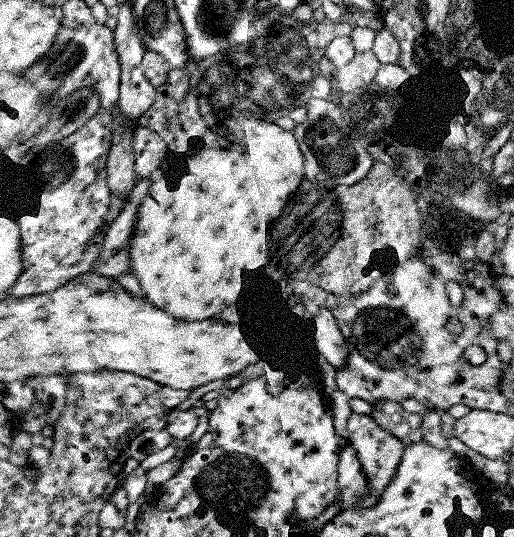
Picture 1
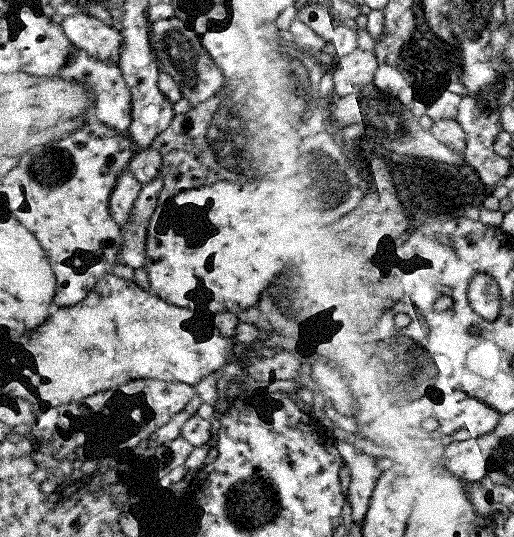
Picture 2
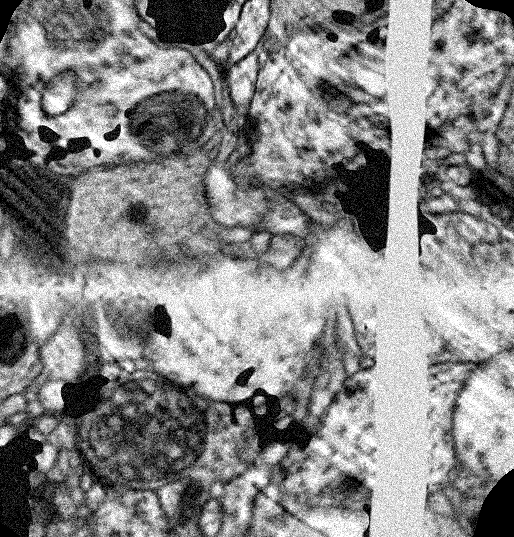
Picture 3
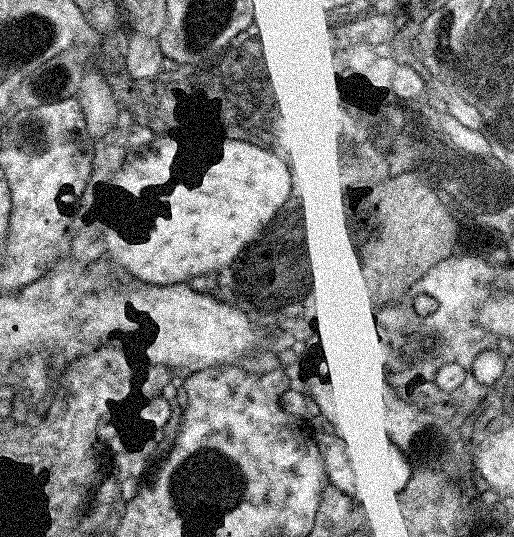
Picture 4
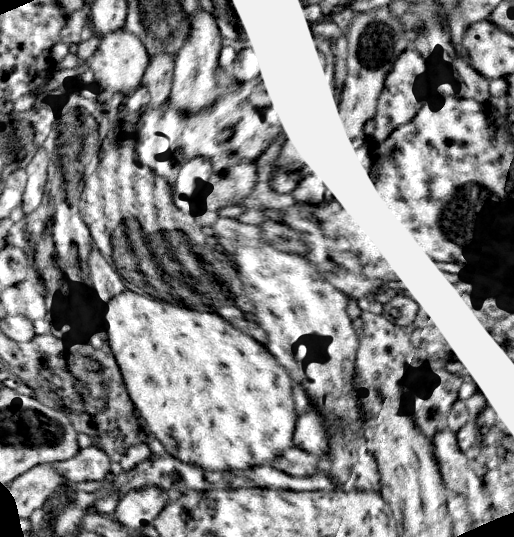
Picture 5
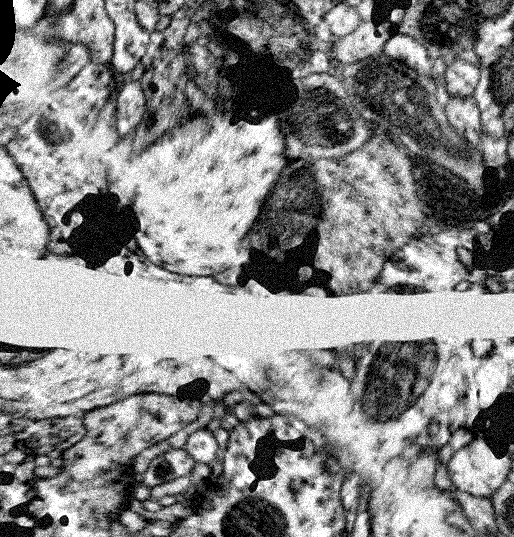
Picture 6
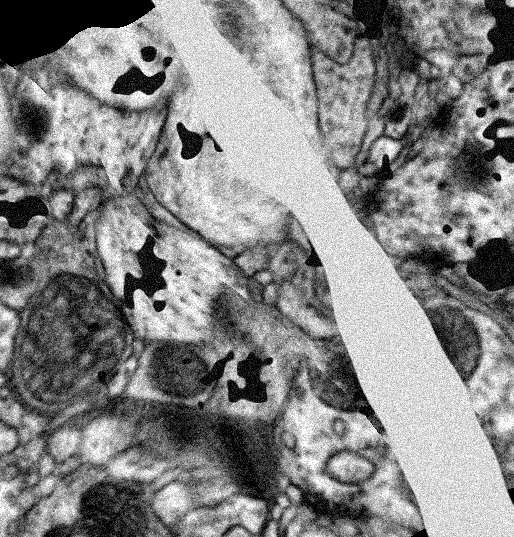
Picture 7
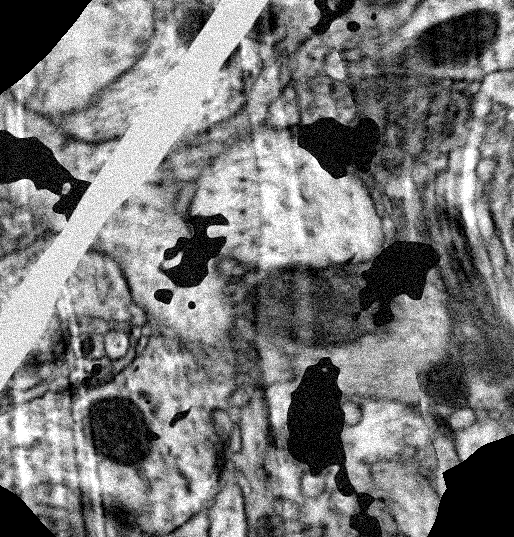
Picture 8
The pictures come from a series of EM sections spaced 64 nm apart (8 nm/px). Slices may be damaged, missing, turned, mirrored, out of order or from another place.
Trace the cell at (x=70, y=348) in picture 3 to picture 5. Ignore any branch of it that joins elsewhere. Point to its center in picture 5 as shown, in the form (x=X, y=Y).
(x=23, y=296)

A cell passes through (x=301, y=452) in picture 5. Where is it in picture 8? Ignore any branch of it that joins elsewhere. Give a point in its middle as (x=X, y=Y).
(x=189, y=165)

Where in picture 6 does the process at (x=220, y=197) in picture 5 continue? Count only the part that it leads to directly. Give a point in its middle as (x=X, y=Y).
(x=410, y=371)

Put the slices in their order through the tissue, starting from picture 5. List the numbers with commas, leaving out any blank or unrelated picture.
5, 4, 8, 1, 6, 2, 7, 3

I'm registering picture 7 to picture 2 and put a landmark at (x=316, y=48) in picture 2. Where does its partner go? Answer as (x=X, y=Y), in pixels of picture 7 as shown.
(x=22, y=419)

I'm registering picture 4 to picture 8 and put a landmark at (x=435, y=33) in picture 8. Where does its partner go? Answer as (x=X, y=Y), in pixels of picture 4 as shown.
(x=193, y=13)

